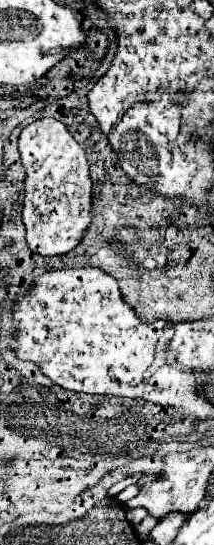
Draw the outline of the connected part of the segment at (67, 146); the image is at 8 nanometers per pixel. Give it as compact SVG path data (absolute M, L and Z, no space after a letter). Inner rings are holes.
M38 119L22 129L20 155L22 155L22 165L26 169L24 209L22 209L26 241L34 253L48 255L48 257L64 255L78 245L84 229L90 225L92 181L90 181L90 167L88 167L84 149L78 145L78 141L68 133L64 123L60 123L58 119Z

